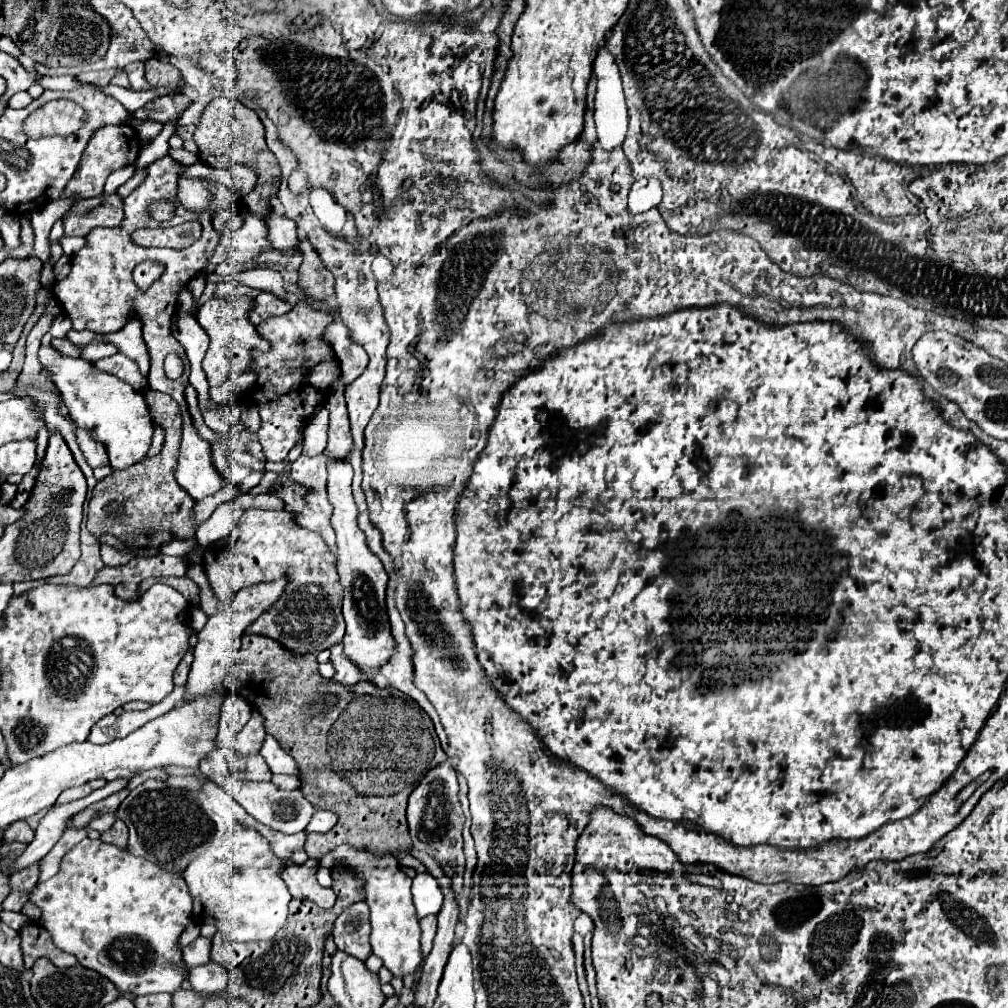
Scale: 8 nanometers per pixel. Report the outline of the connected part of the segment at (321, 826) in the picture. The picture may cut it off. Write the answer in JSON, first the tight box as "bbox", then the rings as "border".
{"bbox":[306,814,336,832],"border":[[[314,814],[306,832],[328,832],[336,824],[336,814]]]}

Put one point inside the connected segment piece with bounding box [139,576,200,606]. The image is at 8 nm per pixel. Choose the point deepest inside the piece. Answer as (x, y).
(184, 585)

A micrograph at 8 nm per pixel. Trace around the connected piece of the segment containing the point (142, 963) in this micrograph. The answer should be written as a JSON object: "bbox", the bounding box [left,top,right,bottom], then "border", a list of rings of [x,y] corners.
{"bbox":[30,838,192,996],"border":[[[84,838],[66,852],[60,872],[30,892],[30,900],[42,910],[40,922],[50,932],[54,944],[64,952],[74,954],[82,966],[108,978],[120,992],[130,992],[134,996],[156,992],[172,994],[182,986],[186,964],[178,938],[192,914],[192,896],[182,872],[162,870],[100,838]]]}

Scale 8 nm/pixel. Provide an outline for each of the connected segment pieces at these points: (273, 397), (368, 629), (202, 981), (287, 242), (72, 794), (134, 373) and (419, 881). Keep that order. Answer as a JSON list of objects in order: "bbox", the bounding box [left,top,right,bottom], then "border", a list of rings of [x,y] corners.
[{"bbox":[250,302,338,462],"border":[[[300,302],[292,312],[268,318],[258,326],[258,334],[266,338],[272,348],[270,352],[254,354],[258,382],[250,396],[258,402],[258,412],[262,418],[258,440],[266,460],[270,462],[280,462],[288,456],[290,448],[298,442],[300,428],[312,416],[314,408],[324,404],[330,384],[338,376],[336,354],[330,348],[330,342],[322,338],[324,328],[334,320],[336,318],[332,314],[312,308],[308,302]]]},{"bbox":[328,458,394,680],"border":[[[330,458],[328,460],[328,498],[334,506],[332,512],[332,528],[336,530],[338,540],[338,576],[344,586],[344,602],[342,612],[346,620],[346,636],[344,636],[344,654],[360,666],[364,672],[364,680],[372,680],[368,670],[378,668],[388,662],[394,652],[394,640],[390,636],[390,624],[386,614],[386,582],[388,576],[380,564],[380,560],[370,552],[364,532],[358,528],[356,504],[352,498],[352,466],[348,458]]]},{"bbox":[188,962,228,994],"border":[[[208,962],[202,966],[196,966],[190,970],[188,980],[196,992],[206,992],[206,994],[216,994],[226,990],[228,974],[226,968],[218,962]]]},{"bbox":[266,212,300,256],"border":[[[274,212],[268,216],[266,220],[268,224],[268,236],[270,236],[270,242],[274,248],[282,250],[282,254],[286,256],[296,256],[300,254],[300,238],[298,238],[298,232],[296,232],[296,224],[292,220],[288,220],[286,216],[276,216]]]},{"bbox":[58,780,106,804],"border":[[[92,780],[92,782],[86,782],[84,786],[74,786],[74,788],[66,790],[66,792],[58,798],[58,802],[62,804],[62,802],[72,802],[72,800],[78,800],[78,798],[82,798],[82,796],[90,794],[92,790],[102,788],[102,786],[106,786],[106,780]]]},{"bbox":[96,354,148,392],"border":[[[114,354],[110,358],[102,358],[96,362],[96,368],[102,370],[102,372],[108,372],[108,374],[114,374],[118,376],[120,380],[128,382],[134,390],[138,392],[144,392],[148,390],[148,380],[140,374],[138,370],[138,364],[134,364],[134,360],[130,360],[128,356],[124,354]]]},{"bbox":[412,874,444,918],"border":[[[418,874],[414,878],[412,886],[412,896],[414,896],[414,906],[418,910],[418,916],[424,918],[428,914],[438,914],[444,902],[442,890],[436,890],[438,882],[430,878],[428,874]]]}]

